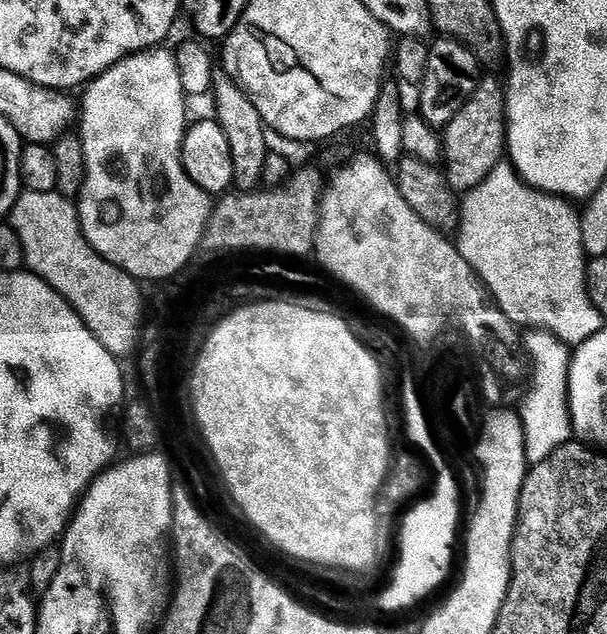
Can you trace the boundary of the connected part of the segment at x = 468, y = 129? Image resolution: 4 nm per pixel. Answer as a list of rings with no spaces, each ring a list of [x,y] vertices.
[[[488,75],[476,82],[476,90],[468,94],[468,101],[442,130],[443,160],[448,160],[446,184],[457,194],[464,195],[478,188],[505,160],[508,144],[508,98],[503,84]]]

